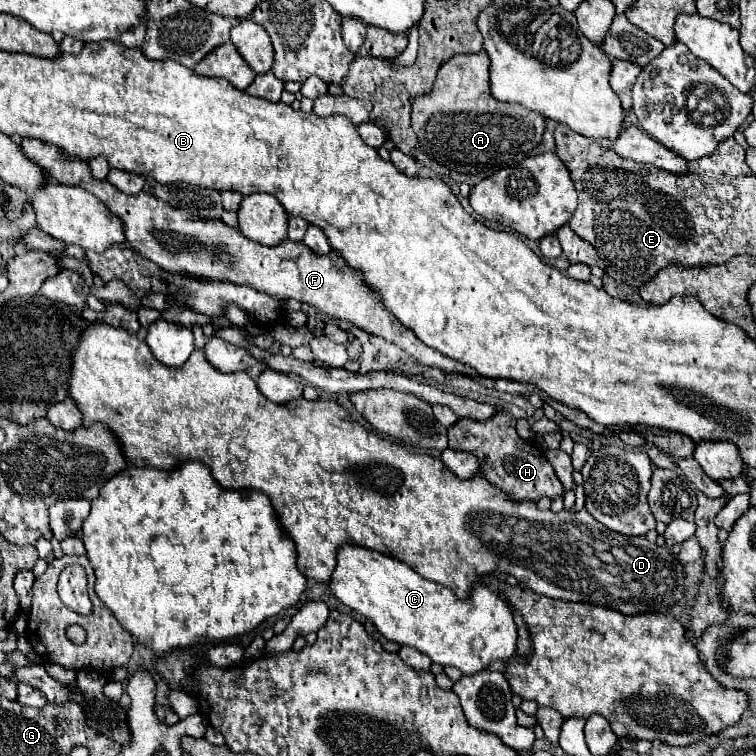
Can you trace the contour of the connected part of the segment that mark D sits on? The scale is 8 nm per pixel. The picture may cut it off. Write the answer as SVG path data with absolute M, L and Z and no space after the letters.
M92 322L84 328L78 346L72 352L72 372L70 372L70 382L68 382L68 390L70 390L70 398L74 400L74 404L78 406L78 410L82 412L82 424L90 426L92 422L102 422L110 428L110 432L118 438L118 444L122 448L122 454L126 458L128 464L132 466L152 466L152 468L162 468L162 470L170 470L174 466L178 466L180 462L186 460L200 460L204 464L210 466L212 476L216 478L216 482L224 488L230 490L240 490L240 488L254 488L254 490L262 490L270 502L274 504L276 516L284 528L284 532L290 534L290 538L294 540L296 552L298 552L298 568L306 578L316 578L322 582L328 582L332 572L334 572L334 564L336 564L336 552L342 544L352 542L352 544L360 544L372 550L378 550L382 554L390 554L392 558L398 558L402 562L406 562L410 568L414 568L422 578L438 582L448 586L452 592L456 592L458 598L466 598L470 588L474 586L476 580L480 580L484 574L492 574L494 570L502 570L512 574L516 580L524 582L528 588L532 588L536 594L548 596L548 598L558 598L558 600L568 600L568 602L590 602L590 604L600 604L606 608L614 608L620 610L622 614L640 614L640 612L666 612L666 608L678 604L684 598L684 570L682 564L676 560L676 556L666 548L666 546L656 546L654 542L648 542L644 536L622 536L618 532L606 530L602 524L598 524L586 510L580 512L570 512L570 510L562 510L558 514L554 514L552 510L538 510L534 502L530 500L522 500L522 502L512 502L502 490L494 488L484 476L472 476L470 480L462 480L458 476L454 476L440 458L428 456L428 454L408 454L406 448L384 440L382 436L368 432L362 424L358 424L356 420L352 420L350 412L346 408L342 408L340 404L332 402L332 400L292 400L288 404L274 404L270 402L256 386L256 382L246 374L246 372L218 372L214 366L210 366L210 362L206 360L204 352L198 348L192 352L190 360L186 360L186 364L182 368L168 368L164 364L160 364L146 342L138 340L136 334L124 330L124 328L114 328L106 322Z

